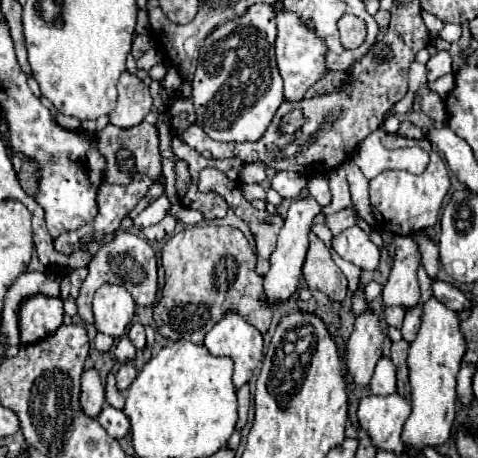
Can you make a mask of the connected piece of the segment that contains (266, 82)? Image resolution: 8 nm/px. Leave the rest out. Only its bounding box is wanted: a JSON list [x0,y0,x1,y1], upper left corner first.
[193,3,283,141]

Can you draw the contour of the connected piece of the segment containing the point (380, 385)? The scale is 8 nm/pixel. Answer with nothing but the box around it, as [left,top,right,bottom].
[369,357,395,395]

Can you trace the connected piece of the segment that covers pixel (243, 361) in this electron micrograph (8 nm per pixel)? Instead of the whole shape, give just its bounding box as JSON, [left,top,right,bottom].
[205,311,263,387]

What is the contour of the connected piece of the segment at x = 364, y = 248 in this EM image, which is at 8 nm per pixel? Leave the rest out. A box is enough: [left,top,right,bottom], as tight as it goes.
[331,225,379,271]

